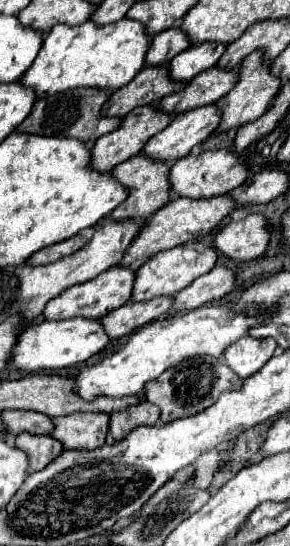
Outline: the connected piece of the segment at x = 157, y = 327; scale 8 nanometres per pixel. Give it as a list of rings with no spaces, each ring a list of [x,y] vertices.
[[[202,306],[190,312],[174,314],[168,318],[154,320],[140,330],[130,334],[130,340],[112,356],[106,356],[94,366],[86,366],[76,378],[74,378],[74,392],[84,398],[92,400],[98,396],[136,396],[144,390],[146,382],[158,378],[166,368],[192,358],[200,354],[208,354],[214,358],[222,358],[224,350],[236,342],[240,336],[244,336],[252,326],[258,326],[262,322],[260,316],[244,316],[236,314],[226,306]]]

